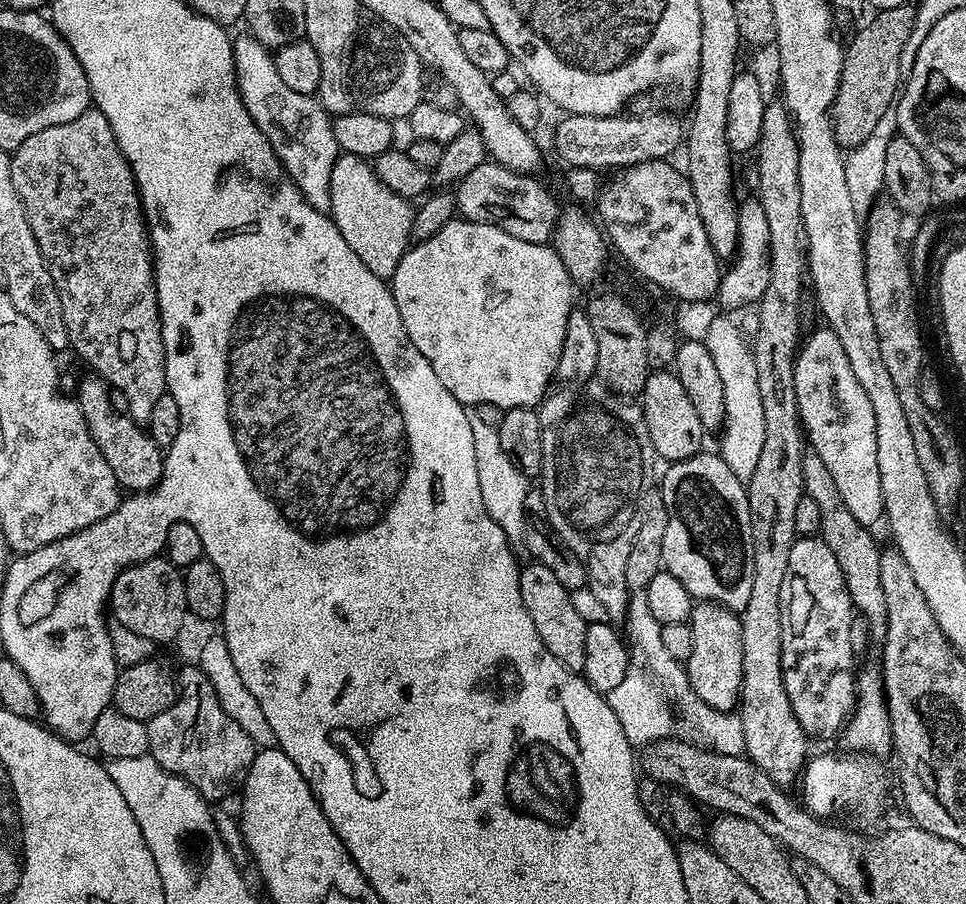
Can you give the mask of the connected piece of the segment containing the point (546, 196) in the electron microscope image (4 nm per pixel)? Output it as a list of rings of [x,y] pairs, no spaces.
[[[495,162],[482,163],[455,185],[457,213],[470,222],[498,226],[498,230],[506,230],[506,234],[522,238],[522,242],[548,244],[553,239],[562,208],[556,205],[551,190],[536,178]]]

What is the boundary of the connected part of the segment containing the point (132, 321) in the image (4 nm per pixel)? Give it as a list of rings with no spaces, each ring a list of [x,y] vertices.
[[[92,106],[70,122],[46,126],[46,130],[30,134],[11,157],[14,187],[25,204],[26,219],[56,284],[71,351],[76,351],[95,375],[124,395],[128,403],[126,411],[137,424],[147,425],[150,410],[154,410],[158,398],[168,391],[156,273],[140,191],[136,188],[132,167],[120,152],[114,130],[110,130],[106,114]]]

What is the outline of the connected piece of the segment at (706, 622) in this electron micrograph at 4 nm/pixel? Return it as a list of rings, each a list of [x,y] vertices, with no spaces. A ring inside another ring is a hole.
[[[700,602],[692,609],[692,633],[694,634],[694,651],[686,662],[686,684],[694,695],[700,699],[699,703],[706,708],[713,708],[719,712],[732,712],[740,700],[742,686],[742,626],[737,613],[721,604]]]

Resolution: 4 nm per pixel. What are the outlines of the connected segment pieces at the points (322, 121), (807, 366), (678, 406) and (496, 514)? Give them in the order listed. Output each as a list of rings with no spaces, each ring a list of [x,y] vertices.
[[[250,34],[243,35],[237,35],[232,42],[234,70],[242,102],[250,118],[254,118],[258,130],[266,134],[274,154],[306,202],[314,206],[314,210],[328,212],[332,207],[330,178],[334,162],[342,154],[332,130],[330,114],[316,96],[290,90],[290,86],[286,86],[278,74],[275,55],[262,46],[258,38]]]
[[[824,326],[821,329],[821,332],[814,333],[808,341],[807,339],[803,341],[802,347],[799,349],[796,357],[794,390],[798,394],[800,423],[806,433],[806,440],[810,445],[811,451],[816,452],[818,458],[822,458],[822,462],[826,462],[826,470],[830,470],[831,476],[834,477],[834,483],[838,485],[838,494],[842,494],[842,502],[846,502],[846,510],[850,510],[850,514],[854,514],[854,518],[858,518],[858,522],[862,522],[865,526],[872,526],[872,523],[876,519],[881,519],[884,516],[882,478],[878,478],[878,442],[874,434],[874,410],[870,407],[870,398],[866,398],[866,390],[862,390],[862,385],[858,383],[858,378],[854,378],[854,370],[850,370],[850,362],[846,359],[846,350],[842,350],[842,342],[838,342],[838,338],[832,332],[831,328]]]
[[[653,371],[649,375],[642,393],[642,407],[646,430],[650,430],[650,442],[661,461],[685,460],[697,456],[705,447],[706,430],[675,371]]]
[[[472,419],[470,430],[474,430],[474,459],[478,462],[478,486],[482,490],[482,506],[486,506],[486,514],[490,514],[490,518],[494,518],[498,526],[502,526],[508,541],[523,541],[526,515],[524,507],[530,487],[529,477],[522,470],[518,470],[518,466],[510,462],[506,450],[502,450],[498,429]]]

